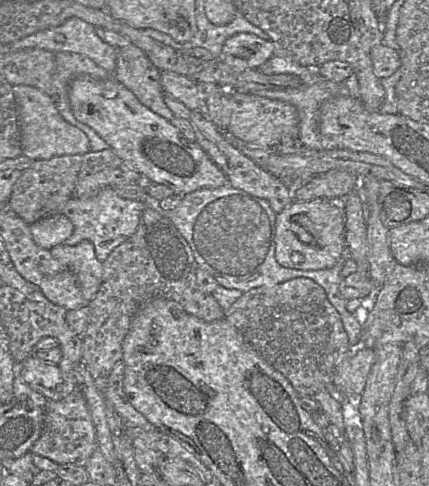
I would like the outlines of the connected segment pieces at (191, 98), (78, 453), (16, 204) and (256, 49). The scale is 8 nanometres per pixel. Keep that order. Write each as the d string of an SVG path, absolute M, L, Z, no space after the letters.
M171 71L161 72L161 85L166 95L172 96L191 111L199 110L205 115L205 104L203 101L203 87L195 80Z
M78 384L65 398L47 401L43 430L38 440L32 445L30 452L46 457L58 465L73 464L85 468L97 448L95 426Z
M63 155L47 160L35 160L32 165L21 172L14 184L8 207L27 224L31 225L40 219L62 214L66 203L72 198L72 192L81 169L83 155Z
M240 33L226 40L217 58L235 74L240 74L247 69L258 69L273 55L274 45L270 40Z

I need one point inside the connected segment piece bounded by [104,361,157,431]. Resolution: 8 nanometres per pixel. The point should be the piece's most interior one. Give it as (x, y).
(114, 394)

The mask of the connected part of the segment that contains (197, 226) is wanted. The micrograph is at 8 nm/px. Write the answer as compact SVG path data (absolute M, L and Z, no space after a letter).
M225 185L225 186L218 187L218 188L204 188L204 189L199 189L199 190L196 190L194 192L191 192L191 193L188 193L188 194L182 196L182 199L181 199L179 206L174 211L167 213L167 215L171 218L175 227L178 229L180 234L184 237L184 239L189 244L189 246L193 252L193 256L194 256L194 259L195 259L195 262L197 264L198 269L203 269L203 270L207 271L208 273L210 273L216 279L216 281L218 282L218 284L220 286L222 286L226 289L239 290L242 293L246 293L252 289L256 289L256 288L260 288L260 287L274 287L274 286L277 286L279 284L282 284L286 281L292 280L295 278L311 279L312 281L314 281L316 284L318 284L319 286L321 286L324 289L325 294L327 296L327 299L329 300L329 302L333 305L333 307L339 313L344 330L346 331L346 333L348 335L350 346L352 348L357 348L357 347L361 346L361 338L362 338L364 324L360 324L354 318L352 313L350 313L346 309L346 306L345 306L346 300L344 298L342 298L342 296L340 294L340 290L339 290L339 286L340 286L340 283L342 281L342 278L341 278L342 268L343 268L345 262L348 259L350 259L350 256L349 256L348 251L346 250L346 246L345 246L345 238L344 238L344 252L342 254L342 257L338 260L338 262L332 268L321 269L321 270L301 271L301 270L284 268L276 261L276 258L275 258L275 231L276 231L276 215L277 214L273 211L270 204L265 199L257 198L257 197L255 197L255 196L253 196L253 195L251 195L251 194L249 194L241 189L234 188L230 185Z

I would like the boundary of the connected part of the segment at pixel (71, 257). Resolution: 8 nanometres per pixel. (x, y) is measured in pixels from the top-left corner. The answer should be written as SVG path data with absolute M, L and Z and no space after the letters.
M88 240L75 246L60 244L50 252L75 275L83 297L90 302L100 287L103 274L103 263L97 259L93 244Z

